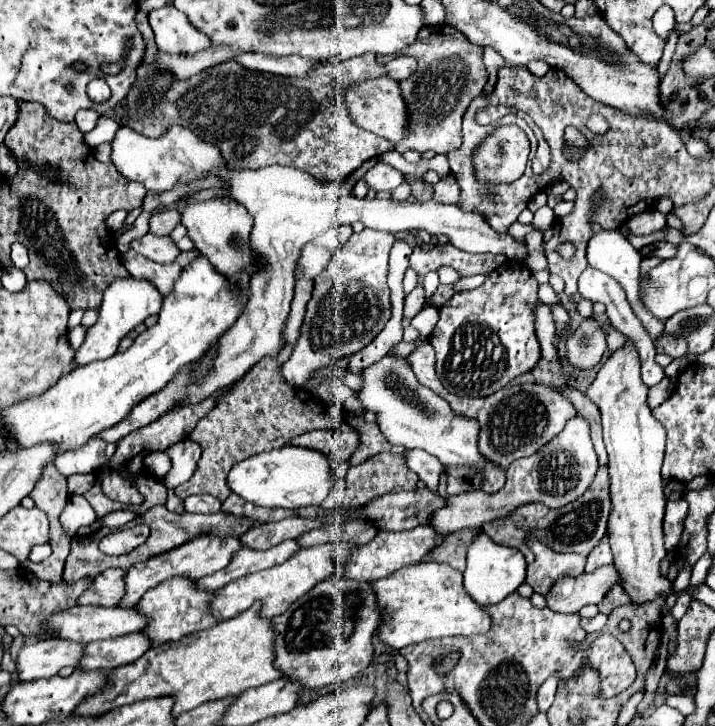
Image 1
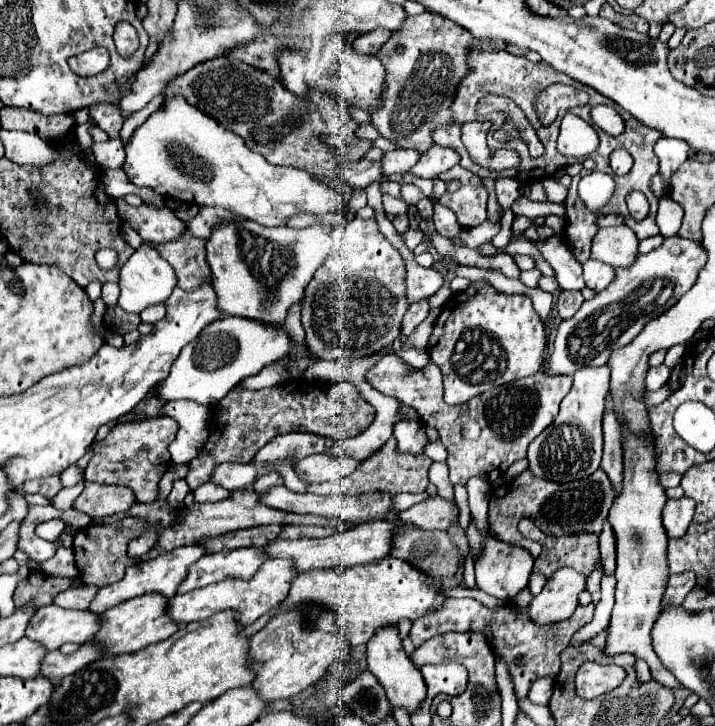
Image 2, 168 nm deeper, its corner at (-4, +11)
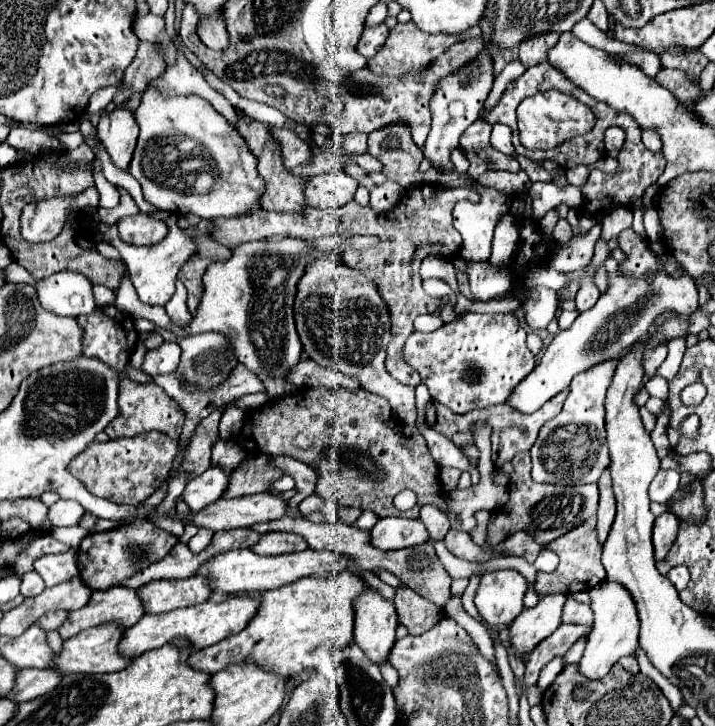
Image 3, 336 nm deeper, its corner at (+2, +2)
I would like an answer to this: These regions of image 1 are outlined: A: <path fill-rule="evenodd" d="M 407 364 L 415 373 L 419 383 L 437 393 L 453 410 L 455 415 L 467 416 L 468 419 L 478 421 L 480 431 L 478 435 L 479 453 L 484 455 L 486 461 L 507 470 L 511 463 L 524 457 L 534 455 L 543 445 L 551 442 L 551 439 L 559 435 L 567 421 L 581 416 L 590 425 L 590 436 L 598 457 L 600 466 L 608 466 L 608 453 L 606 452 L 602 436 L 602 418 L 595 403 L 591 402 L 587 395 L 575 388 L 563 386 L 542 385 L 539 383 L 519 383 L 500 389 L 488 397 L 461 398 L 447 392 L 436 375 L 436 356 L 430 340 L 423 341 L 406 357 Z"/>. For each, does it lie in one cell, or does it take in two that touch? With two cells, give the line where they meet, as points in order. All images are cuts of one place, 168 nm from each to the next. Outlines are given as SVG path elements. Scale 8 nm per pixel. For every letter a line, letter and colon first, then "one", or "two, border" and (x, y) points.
A: two, border (561, 387), (570, 401), (578, 415)

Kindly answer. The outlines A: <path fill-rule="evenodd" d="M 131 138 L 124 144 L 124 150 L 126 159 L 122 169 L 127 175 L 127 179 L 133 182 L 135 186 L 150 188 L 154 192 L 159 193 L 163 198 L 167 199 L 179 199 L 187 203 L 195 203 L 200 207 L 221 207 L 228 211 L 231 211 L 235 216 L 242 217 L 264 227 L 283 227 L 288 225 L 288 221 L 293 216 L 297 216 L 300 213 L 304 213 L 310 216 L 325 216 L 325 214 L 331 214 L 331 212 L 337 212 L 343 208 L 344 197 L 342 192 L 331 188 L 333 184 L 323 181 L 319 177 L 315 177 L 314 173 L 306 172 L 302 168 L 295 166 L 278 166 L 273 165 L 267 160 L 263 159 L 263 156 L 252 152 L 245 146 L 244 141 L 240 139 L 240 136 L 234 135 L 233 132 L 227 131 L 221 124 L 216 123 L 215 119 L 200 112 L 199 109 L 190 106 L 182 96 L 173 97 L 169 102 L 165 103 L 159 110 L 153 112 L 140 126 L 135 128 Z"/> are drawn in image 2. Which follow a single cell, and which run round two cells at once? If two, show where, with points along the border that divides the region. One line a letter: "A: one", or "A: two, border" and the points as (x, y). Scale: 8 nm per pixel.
A: one

